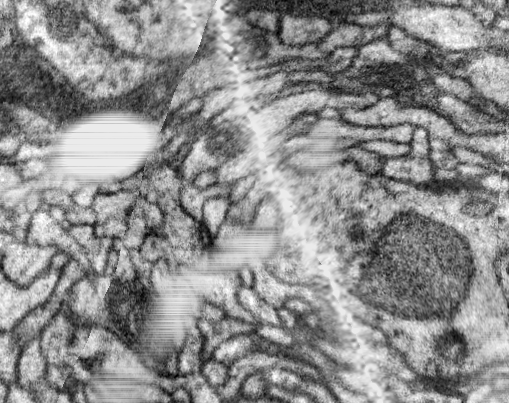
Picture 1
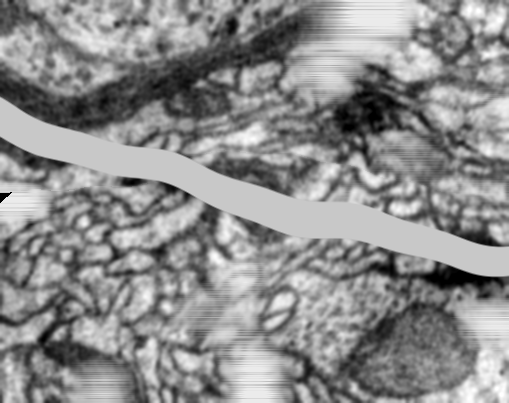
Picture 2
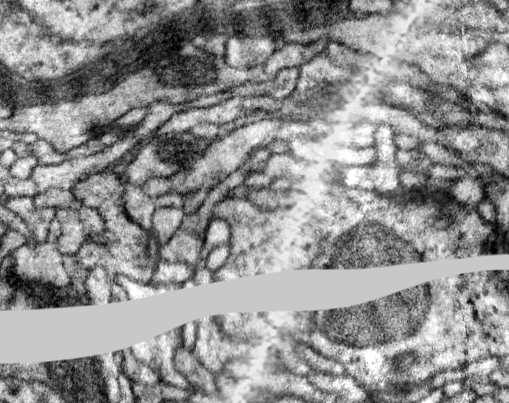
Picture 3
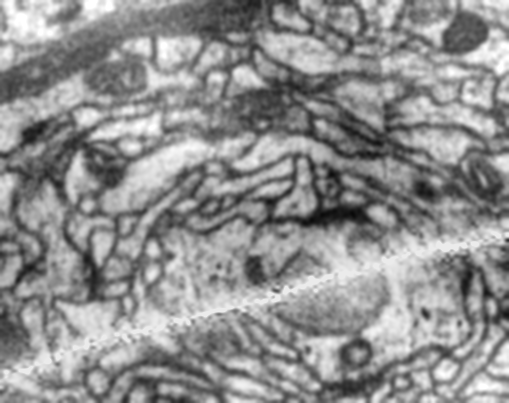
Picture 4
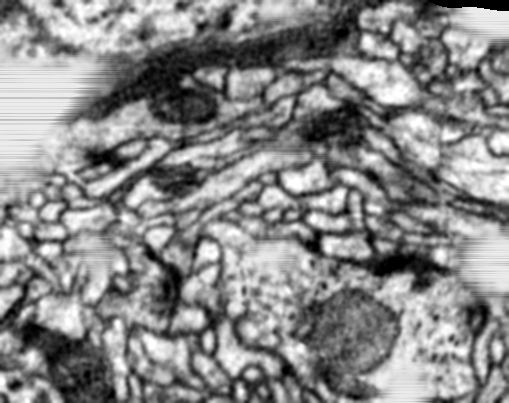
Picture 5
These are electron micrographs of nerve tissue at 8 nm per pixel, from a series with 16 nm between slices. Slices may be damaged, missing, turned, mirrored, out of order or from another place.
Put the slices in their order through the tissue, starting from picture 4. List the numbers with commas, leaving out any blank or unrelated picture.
4, 1, 3, 5, 2

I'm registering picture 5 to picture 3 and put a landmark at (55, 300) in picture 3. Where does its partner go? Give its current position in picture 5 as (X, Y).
(68, 353)

